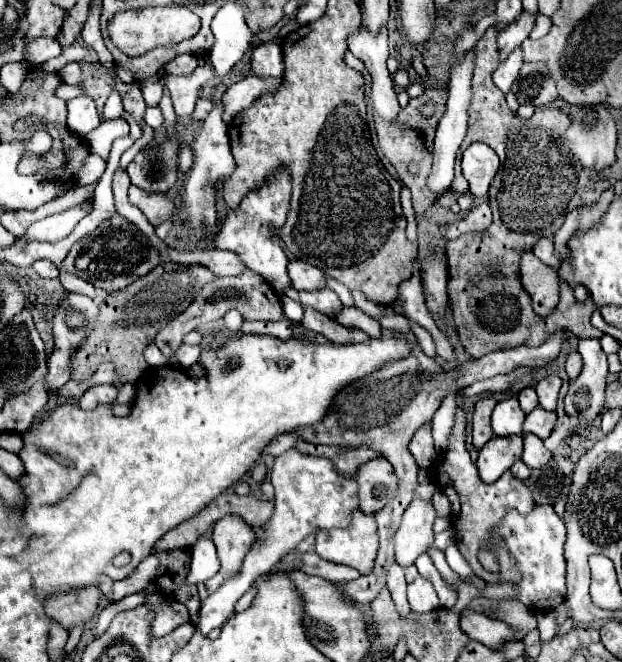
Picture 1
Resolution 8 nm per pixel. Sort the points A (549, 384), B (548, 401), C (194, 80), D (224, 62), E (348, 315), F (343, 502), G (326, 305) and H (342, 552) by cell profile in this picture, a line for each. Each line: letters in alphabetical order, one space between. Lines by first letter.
A B
C
D
E
F
G
H

